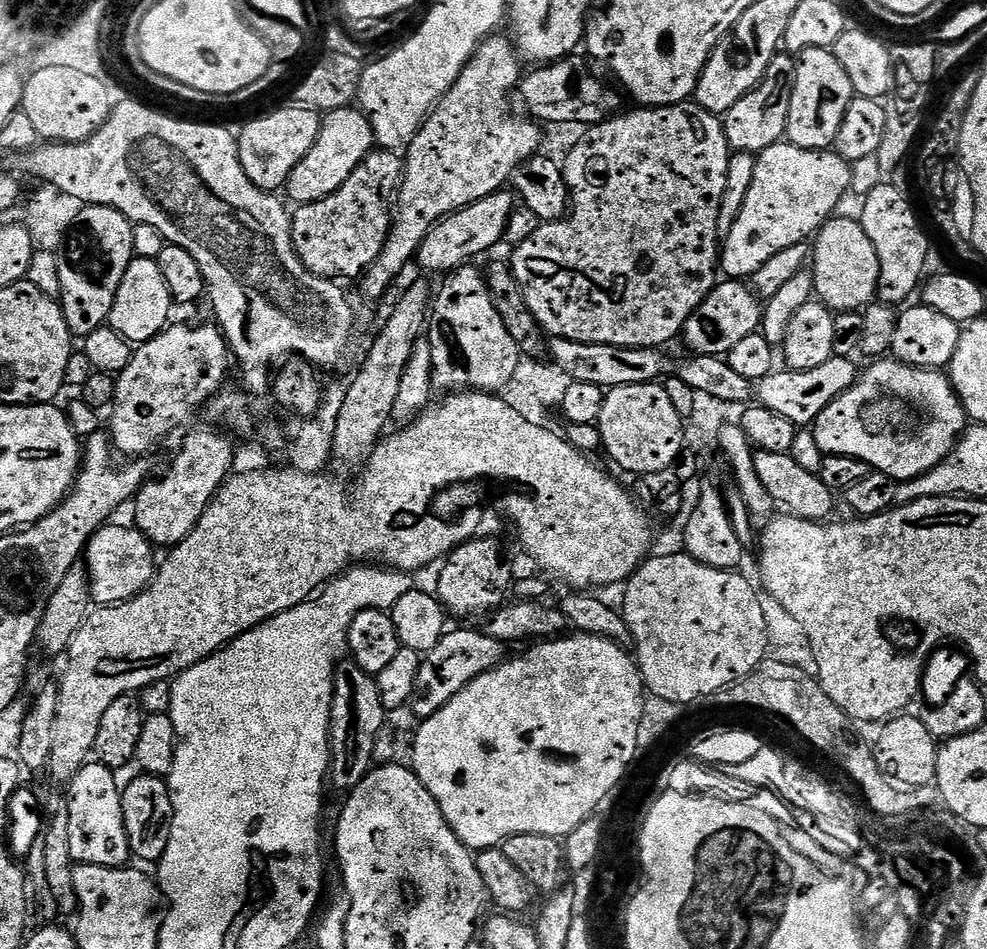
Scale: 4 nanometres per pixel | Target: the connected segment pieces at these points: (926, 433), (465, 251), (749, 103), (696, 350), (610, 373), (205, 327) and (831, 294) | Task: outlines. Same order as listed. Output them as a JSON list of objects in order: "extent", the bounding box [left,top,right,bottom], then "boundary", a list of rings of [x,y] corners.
[{"extent":[814,358,970,482],"boundary":[[[880,358],[861,371],[856,384],[843,392],[822,414],[814,431],[818,446],[829,456],[849,456],[866,462],[869,469],[886,474],[897,482],[913,480],[942,463],[954,450],[970,421],[951,380],[934,368],[915,368],[895,358]]]},{"extent":[418,190,517,274],"boundary":[[[501,190],[462,210],[451,212],[448,217],[433,226],[430,234],[426,234],[420,244],[418,264],[428,272],[444,272],[443,274],[451,274],[471,265],[475,256],[490,251],[499,240],[501,242],[505,239],[507,224],[517,204],[517,197],[511,191]]]},{"extent":[722,52,797,154],"boundary":[[[786,52],[777,53],[771,60],[763,82],[753,92],[748,92],[725,113],[722,123],[728,145],[733,151],[759,154],[770,145],[779,143],[786,134],[785,126],[789,118],[790,96],[793,94],[797,77],[796,60]]]},{"extent":[682,280,763,357],"boundary":[[[724,280],[717,283],[684,323],[682,340],[695,355],[723,357],[743,338],[755,335],[762,321],[763,307],[759,297],[743,281]]]},{"extent":[548,337,676,390],"boundary":[[[551,337],[548,342],[548,354],[551,354],[551,361],[566,374],[570,374],[574,382],[590,382],[592,385],[598,385],[607,390],[617,388],[622,385],[648,384],[659,381],[662,374],[672,373],[676,366],[659,349],[653,348],[626,348],[616,346],[606,346],[605,344],[586,344],[576,343],[573,340],[562,339],[560,337]]]},{"extent":[110,323,230,458],"boundary":[[[173,323],[171,326],[164,329],[152,340],[147,340],[145,344],[139,345],[133,351],[130,362],[120,371],[115,377],[116,379],[116,398],[115,403],[110,408],[112,413],[112,428],[110,427],[110,439],[114,445],[115,451],[124,458],[144,458],[149,454],[148,451],[151,448],[156,448],[168,435],[171,434],[175,428],[180,428],[196,411],[203,409],[207,405],[208,401],[216,395],[217,392],[221,391],[225,387],[224,379],[228,376],[228,360],[230,364],[230,349],[228,347],[228,341],[225,340],[223,332],[220,331],[219,327],[213,326],[211,323],[200,324],[197,328],[191,328],[188,324],[176,324]]]},{"extent":[810,215,878,312],"boundary":[[[837,215],[828,221],[814,237],[810,268],[816,280],[816,296],[836,312],[863,310],[877,299],[878,254],[874,242],[866,238],[859,219]]]}]

